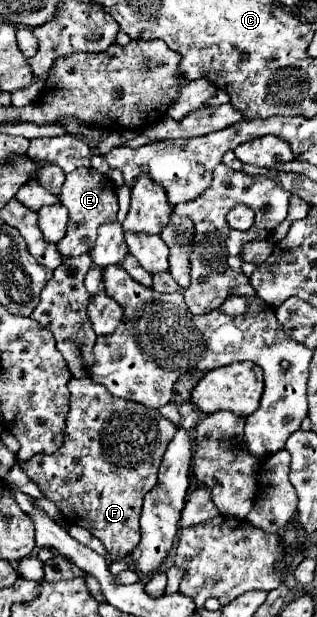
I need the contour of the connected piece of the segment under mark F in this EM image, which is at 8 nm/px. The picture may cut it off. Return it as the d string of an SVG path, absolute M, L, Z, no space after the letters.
M72 378L68 382L70 390L70 412L66 418L64 432L64 448L50 456L34 456L26 464L20 464L22 470L38 484L38 488L50 498L62 512L70 524L86 528L94 538L102 542L102 546L114 556L124 558L132 552L140 542L140 510L144 494L156 486L158 466L162 456L176 434L176 426L166 420L158 410L144 408L144 404L136 404L132 400L120 400L110 396L110 392L96 384L90 378Z

